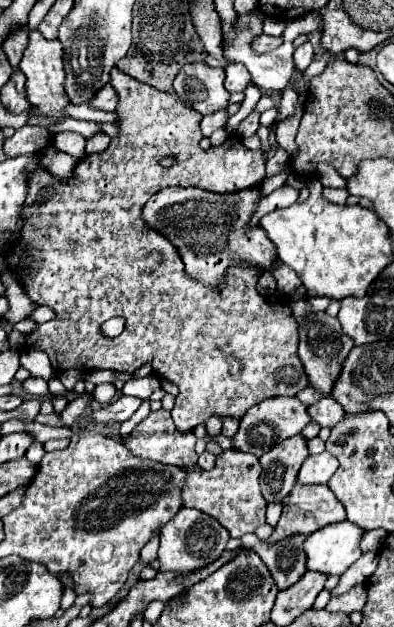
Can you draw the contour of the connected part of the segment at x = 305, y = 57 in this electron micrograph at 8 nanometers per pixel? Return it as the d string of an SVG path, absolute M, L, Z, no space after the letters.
M306 42L306 44L302 44L302 46L296 48L294 62L296 62L298 70L306 70L312 64L312 60L314 60L314 50L312 50L310 42Z

